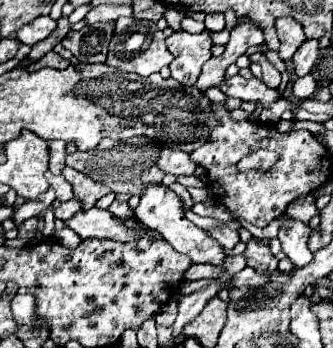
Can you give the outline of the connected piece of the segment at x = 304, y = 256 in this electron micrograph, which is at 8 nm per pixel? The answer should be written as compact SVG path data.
M294 218L282 220L278 240L282 242L282 250L294 262L296 270L306 266L312 260L312 252L306 246L310 232L312 232L312 228L306 222L300 222L300 220L294 220Z

